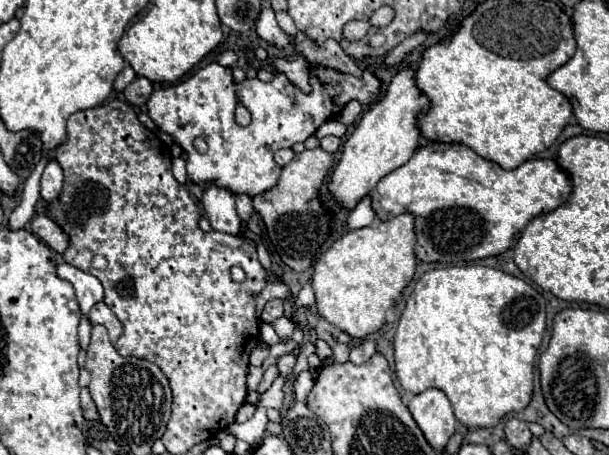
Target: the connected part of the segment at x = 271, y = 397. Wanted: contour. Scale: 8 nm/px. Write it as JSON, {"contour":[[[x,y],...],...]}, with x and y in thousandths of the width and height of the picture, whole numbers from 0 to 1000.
{"contour":[[[456,824],[450,833],[450,842],[443,846],[443,855],[427,873],[427,890],[430,895],[450,895],[450,899],[460,899],[463,895],[463,877],[466,877],[466,864],[463,864],[463,846],[470,842],[470,829],[466,824]]]}

